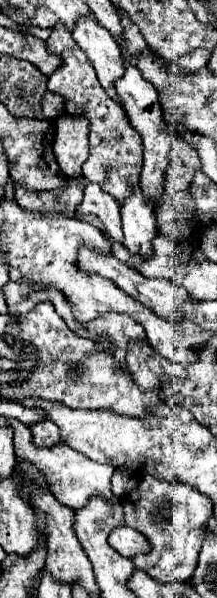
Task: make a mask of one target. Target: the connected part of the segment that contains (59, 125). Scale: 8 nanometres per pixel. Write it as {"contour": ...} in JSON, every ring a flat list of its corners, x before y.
{"contour":[[62,114,56,118,54,154,66,176,80,174,80,168,88,158,88,126,90,122,86,122,84,116,74,118,70,114]]}

